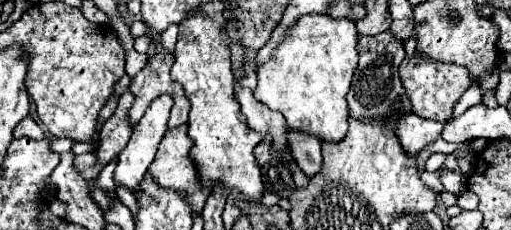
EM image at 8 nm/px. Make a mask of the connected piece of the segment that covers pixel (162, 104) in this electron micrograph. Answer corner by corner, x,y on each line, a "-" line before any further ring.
159,95
145,111
145,115
139,119
139,123
133,127
133,133
131,133
131,139
127,143
127,147
119,153
119,163
117,163
117,169
115,169
115,181
125,185
127,189
131,191
137,191
139,189
139,183
143,179
143,173
149,169
149,165
153,163
155,159
155,151
167,131
167,123
169,123
169,111
173,107
173,97
171,95

